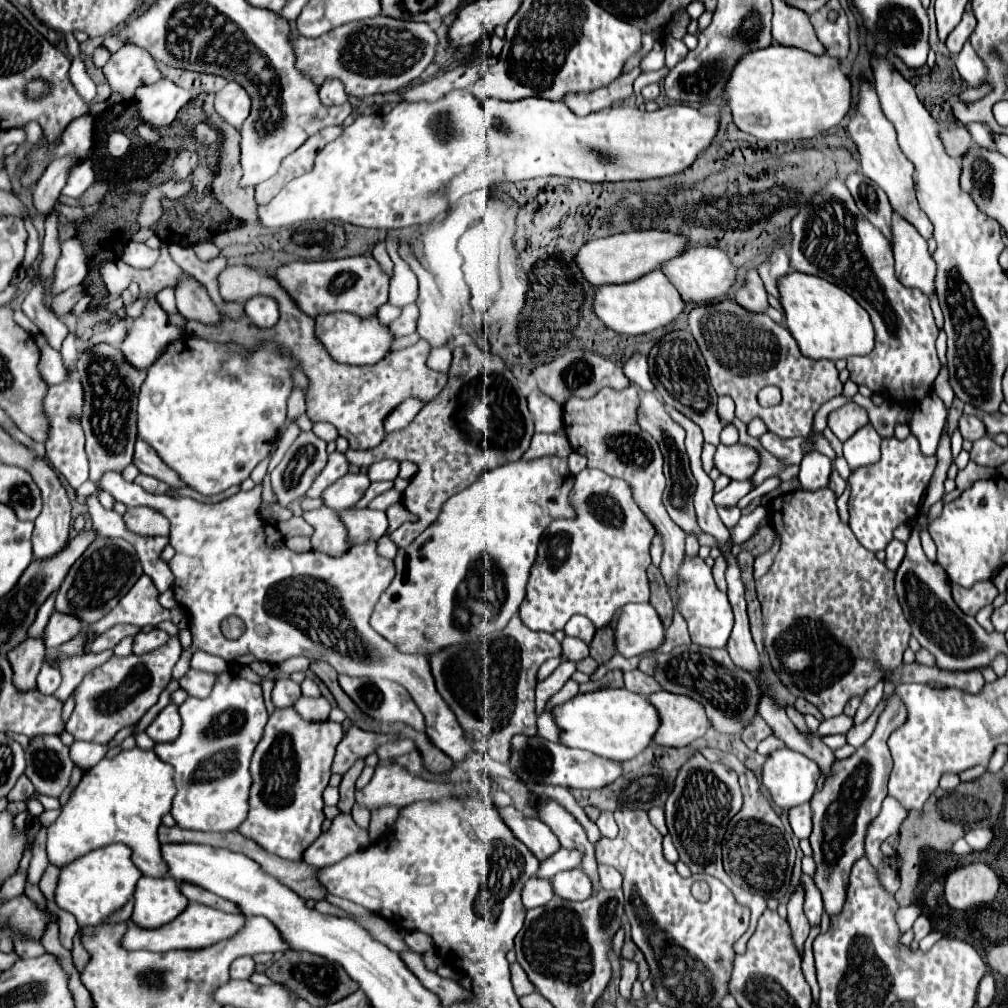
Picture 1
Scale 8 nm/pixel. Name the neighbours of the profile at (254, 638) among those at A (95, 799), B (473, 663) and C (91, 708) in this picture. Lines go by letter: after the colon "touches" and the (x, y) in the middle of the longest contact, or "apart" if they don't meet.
A: apart
B: touches (448, 705)
C: touches (175, 663)

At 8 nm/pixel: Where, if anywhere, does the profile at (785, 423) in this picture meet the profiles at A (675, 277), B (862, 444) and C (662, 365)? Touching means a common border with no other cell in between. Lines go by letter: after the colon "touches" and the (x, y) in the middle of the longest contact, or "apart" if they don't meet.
A: touches (710, 302)
B: apart
C: touches (699, 350)

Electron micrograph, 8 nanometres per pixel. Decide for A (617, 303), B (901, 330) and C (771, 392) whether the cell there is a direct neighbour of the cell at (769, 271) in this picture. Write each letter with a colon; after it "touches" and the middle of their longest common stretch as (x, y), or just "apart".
A: apart
B: touches (789, 258)
C: apart

